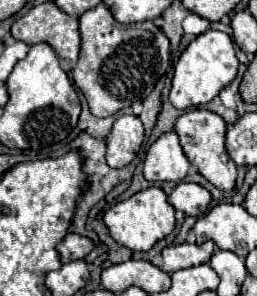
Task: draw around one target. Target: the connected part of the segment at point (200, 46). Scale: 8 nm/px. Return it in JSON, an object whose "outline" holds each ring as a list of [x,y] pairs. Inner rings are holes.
{"outline":[[[208,30],[194,38],[190,46],[182,52],[172,78],[170,102],[178,110],[188,110],[212,102],[222,88],[226,88],[238,72],[238,58],[234,54],[234,44],[228,34],[218,30]]]}

